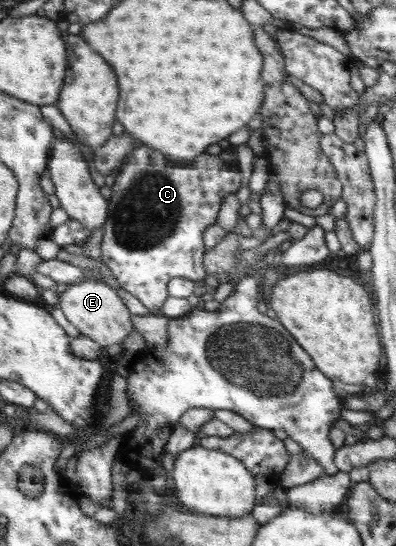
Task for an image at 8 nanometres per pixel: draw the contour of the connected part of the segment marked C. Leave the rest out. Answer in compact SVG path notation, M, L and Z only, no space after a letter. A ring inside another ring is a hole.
M140 147L132 155L126 155L110 189L112 194L108 201L108 217L100 244L101 261L118 281L118 288L137 297L151 313L162 310L169 296L167 283L173 277L190 279L200 288L206 277L204 230L216 223L222 201L238 189L240 171L224 165L219 155L204 153L192 162L174 162L168 161L160 151L154 151L152 147Z

